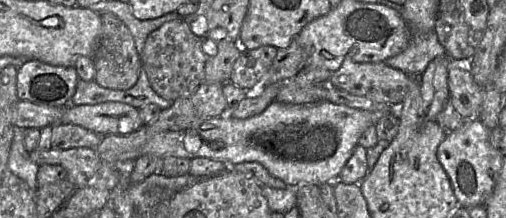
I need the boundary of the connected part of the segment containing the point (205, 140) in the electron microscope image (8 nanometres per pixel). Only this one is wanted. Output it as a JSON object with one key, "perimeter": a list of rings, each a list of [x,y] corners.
{"perimeter":[[[273,101],[261,114],[248,119],[237,119],[227,113],[221,117],[194,122],[190,128],[185,130],[159,133],[142,147],[142,155],[154,155],[163,159],[165,157],[188,160],[208,158],[221,161],[225,166],[245,162],[258,163],[293,190],[304,185],[320,186],[338,180],[362,134],[370,126],[375,126],[386,114],[391,113],[365,111],[329,101],[302,105]]]}

